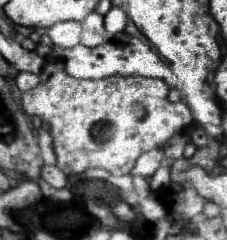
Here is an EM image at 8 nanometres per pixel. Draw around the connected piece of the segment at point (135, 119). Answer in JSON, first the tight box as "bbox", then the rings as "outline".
{"bbox":[23,65,193,175],"outline":[[[61,65],[49,73],[45,79],[31,91],[23,93],[23,111],[27,115],[37,115],[51,125],[53,147],[57,153],[57,167],[69,169],[85,169],[89,167],[103,167],[113,175],[129,173],[137,161],[137,157],[153,147],[163,147],[175,133],[193,125],[193,115],[189,107],[179,101],[169,101],[169,85],[161,79],[145,79],[145,77],[129,77],[121,79],[121,75],[113,75],[109,79],[75,79],[61,69]]]}

